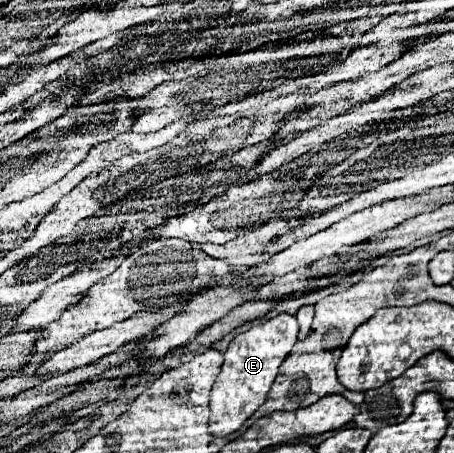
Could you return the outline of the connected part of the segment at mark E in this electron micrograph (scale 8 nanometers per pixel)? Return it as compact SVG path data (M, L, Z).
M281 313L261 325L251 327L249 331L237 335L227 353L221 373L211 391L211 419L209 433L215 437L227 437L237 431L263 403L265 397L279 373L279 365L285 361L285 355L291 355L293 345L297 343L299 323L293 315Z

